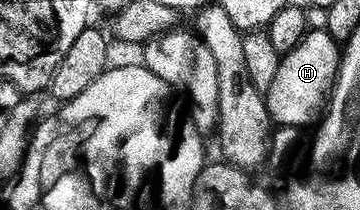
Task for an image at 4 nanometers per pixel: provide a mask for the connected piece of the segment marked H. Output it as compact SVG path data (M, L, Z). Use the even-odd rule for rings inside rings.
M323 29L306 30L305 36L287 54L281 57L279 73L267 93L269 114L274 124L282 127L304 127L316 124L327 110L333 83L337 79L337 68L341 66L342 48Z

